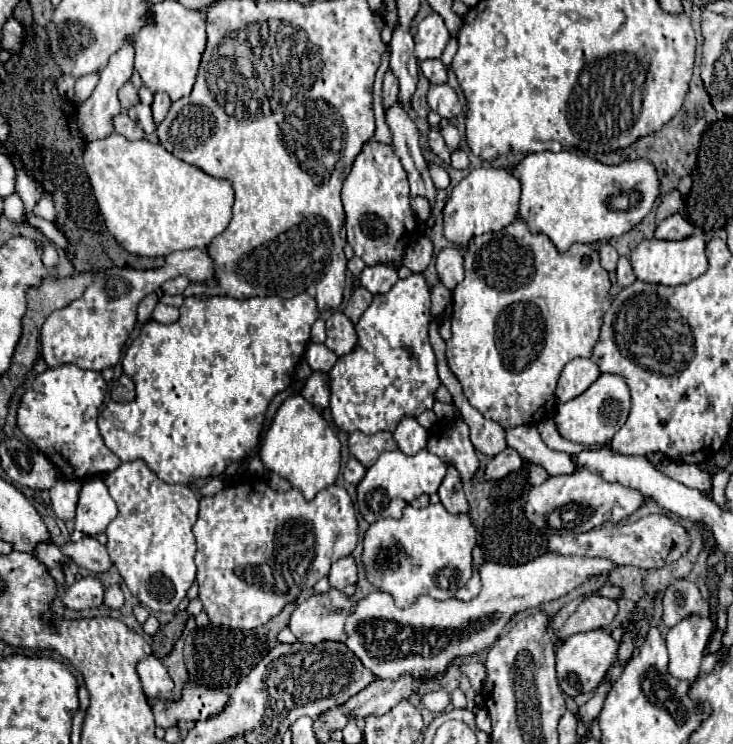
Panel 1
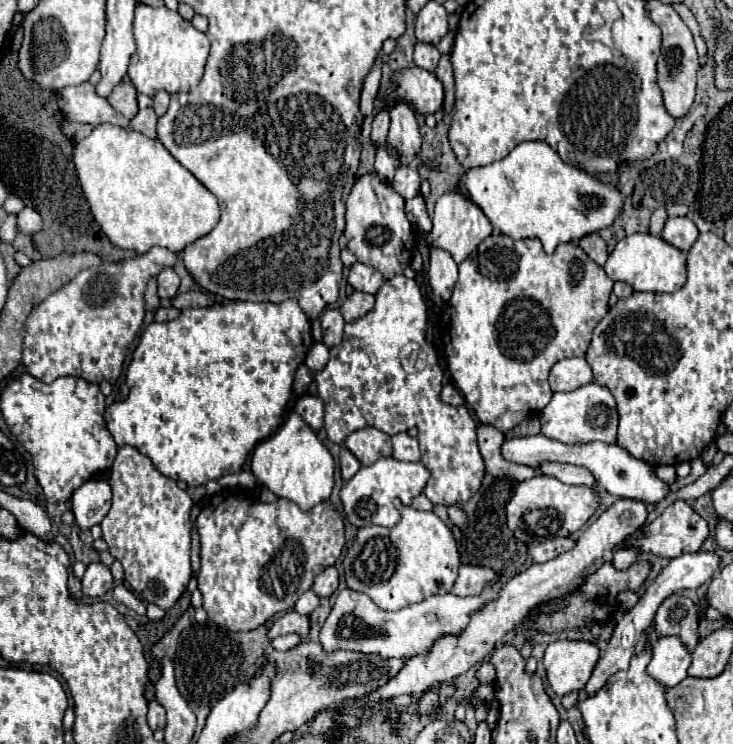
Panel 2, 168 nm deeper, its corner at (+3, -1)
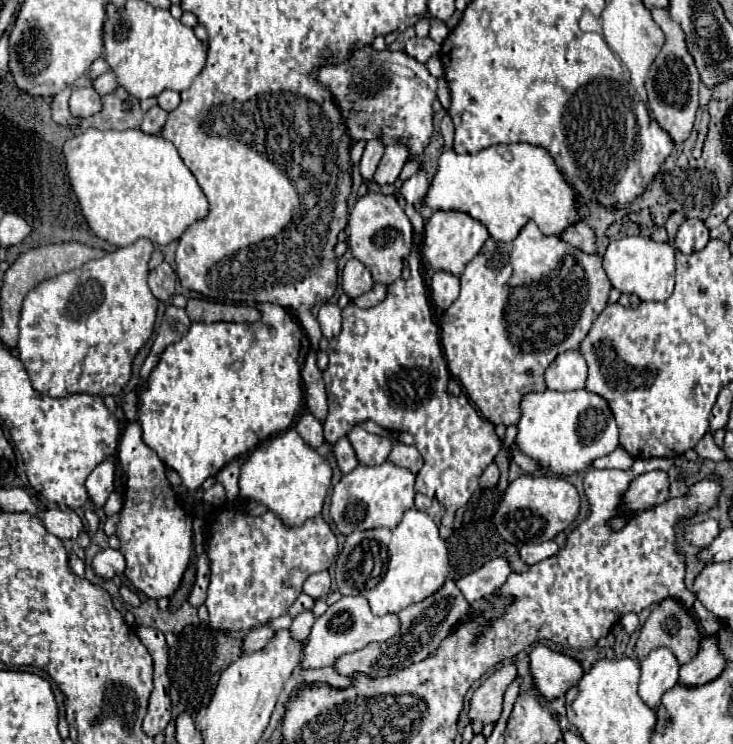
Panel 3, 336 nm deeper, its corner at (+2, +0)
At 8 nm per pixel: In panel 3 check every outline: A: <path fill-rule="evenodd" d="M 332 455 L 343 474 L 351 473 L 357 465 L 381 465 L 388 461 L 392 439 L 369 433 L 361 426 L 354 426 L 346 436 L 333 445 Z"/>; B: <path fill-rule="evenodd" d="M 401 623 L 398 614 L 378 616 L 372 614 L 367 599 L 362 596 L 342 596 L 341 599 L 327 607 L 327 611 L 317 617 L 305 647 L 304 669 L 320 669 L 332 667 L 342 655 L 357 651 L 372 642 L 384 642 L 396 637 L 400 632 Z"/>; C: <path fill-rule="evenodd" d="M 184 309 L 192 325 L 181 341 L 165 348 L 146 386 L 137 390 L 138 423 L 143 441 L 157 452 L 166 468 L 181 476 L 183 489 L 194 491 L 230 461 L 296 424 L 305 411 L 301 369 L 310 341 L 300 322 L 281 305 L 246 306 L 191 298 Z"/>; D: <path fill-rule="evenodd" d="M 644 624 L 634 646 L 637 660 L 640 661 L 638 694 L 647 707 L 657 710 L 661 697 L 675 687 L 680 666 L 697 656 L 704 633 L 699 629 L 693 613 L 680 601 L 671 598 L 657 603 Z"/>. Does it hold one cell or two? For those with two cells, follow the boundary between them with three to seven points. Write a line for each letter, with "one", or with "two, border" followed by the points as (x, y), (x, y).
A: two, border (345, 436), (348, 438), (359, 463)
B: one
C: two, border (255, 306), (261, 315), (254, 322), (233, 322), (231, 320), (206, 323), (192, 322)
D: two, border (640, 662), (654, 647), (663, 646), (672, 653), (679, 666)

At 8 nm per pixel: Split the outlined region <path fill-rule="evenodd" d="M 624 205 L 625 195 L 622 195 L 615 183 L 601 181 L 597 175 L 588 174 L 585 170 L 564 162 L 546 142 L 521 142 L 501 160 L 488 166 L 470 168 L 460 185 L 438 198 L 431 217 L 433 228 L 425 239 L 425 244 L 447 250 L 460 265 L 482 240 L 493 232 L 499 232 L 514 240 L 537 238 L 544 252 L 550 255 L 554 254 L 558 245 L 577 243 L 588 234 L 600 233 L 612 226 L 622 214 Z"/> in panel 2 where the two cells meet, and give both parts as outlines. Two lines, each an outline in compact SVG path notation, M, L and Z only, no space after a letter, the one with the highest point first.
M542 141L521 142L501 160L488 166L470 168L456 188L480 206L490 219L494 232L508 235L514 240L537 238L548 255L554 254L558 245L577 243L588 234L600 233L612 226L625 205L625 195L622 195L618 185L601 181L597 175L564 162L556 150Z
M457 188L445 192L438 198L431 220L433 228L425 239L426 246L432 245L447 250L458 265L478 247L482 240L494 232L490 219L486 217L480 206Z

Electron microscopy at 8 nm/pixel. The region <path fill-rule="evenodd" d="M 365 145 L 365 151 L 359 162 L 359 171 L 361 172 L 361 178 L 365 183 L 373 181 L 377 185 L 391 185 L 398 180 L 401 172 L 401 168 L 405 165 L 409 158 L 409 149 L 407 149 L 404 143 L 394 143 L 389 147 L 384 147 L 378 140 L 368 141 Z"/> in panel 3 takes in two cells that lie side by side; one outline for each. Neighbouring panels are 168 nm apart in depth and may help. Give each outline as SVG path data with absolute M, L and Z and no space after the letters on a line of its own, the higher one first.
M378 140L368 141L365 145L365 151L359 162L359 171L361 172L361 178L365 183L372 181L373 174L375 173L379 160L384 153L384 145L380 144Z
M394 143L394 145L385 147L372 181L382 186L395 183L408 158L409 149L404 143Z

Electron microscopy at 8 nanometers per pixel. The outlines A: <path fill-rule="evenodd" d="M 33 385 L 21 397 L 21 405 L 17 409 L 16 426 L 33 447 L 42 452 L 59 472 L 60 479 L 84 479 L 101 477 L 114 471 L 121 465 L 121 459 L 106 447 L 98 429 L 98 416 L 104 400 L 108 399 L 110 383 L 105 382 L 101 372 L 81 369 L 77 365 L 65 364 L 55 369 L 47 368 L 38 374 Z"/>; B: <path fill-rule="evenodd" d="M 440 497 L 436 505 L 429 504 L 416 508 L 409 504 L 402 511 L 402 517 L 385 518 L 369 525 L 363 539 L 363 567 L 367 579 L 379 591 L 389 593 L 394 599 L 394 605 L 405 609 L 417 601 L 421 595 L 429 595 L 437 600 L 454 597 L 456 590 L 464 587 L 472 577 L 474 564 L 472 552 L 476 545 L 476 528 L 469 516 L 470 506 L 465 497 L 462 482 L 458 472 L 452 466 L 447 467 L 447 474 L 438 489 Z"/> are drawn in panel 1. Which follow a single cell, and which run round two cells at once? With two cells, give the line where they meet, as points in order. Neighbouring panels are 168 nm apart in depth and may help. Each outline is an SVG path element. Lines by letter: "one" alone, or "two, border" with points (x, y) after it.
A: one
B: two, border (439, 502), (450, 512), (466, 513), (468, 515)

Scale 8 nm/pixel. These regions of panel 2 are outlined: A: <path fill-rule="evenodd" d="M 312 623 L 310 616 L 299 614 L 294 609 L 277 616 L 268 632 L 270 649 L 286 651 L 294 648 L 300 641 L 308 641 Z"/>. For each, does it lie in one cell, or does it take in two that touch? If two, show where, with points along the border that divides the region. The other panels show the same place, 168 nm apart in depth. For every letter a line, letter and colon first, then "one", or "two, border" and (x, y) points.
A: two, border (301, 640), (295, 633), (285, 633), (278, 635), (271, 641)

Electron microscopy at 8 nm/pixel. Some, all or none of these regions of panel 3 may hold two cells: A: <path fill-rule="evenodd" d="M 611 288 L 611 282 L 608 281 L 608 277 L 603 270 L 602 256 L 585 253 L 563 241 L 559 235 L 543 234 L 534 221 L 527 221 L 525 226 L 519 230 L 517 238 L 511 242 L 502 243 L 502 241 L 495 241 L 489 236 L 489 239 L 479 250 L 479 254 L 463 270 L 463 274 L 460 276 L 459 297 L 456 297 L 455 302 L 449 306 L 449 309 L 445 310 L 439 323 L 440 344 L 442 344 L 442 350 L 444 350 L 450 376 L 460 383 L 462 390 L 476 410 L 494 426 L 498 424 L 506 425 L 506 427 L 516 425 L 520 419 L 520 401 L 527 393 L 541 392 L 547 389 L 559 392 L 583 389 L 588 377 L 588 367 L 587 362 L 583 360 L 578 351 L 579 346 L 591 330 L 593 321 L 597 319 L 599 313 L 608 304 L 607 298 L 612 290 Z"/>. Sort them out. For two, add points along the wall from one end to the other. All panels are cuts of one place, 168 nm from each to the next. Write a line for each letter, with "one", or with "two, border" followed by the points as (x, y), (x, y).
A: two, border (577, 351), (569, 349), (561, 352), (546, 367), (543, 378), (544, 385), (547, 388)

